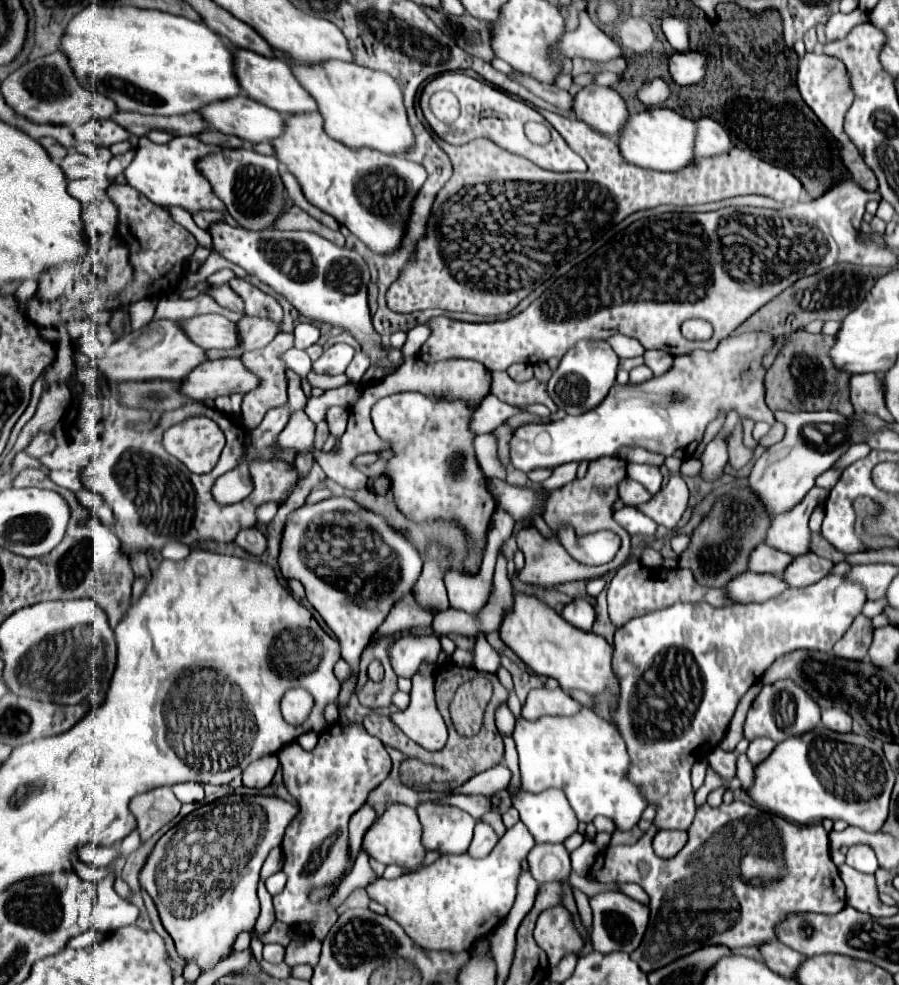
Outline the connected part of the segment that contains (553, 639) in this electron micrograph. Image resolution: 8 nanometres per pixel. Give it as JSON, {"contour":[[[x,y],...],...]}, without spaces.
{"contour":[[[515,592],[515,608],[509,612],[501,624],[501,638],[503,642],[513,648],[513,652],[535,672],[547,678],[555,678],[563,690],[583,690],[591,696],[611,696],[619,698],[619,678],[613,670],[613,646],[599,634],[593,632],[581,632],[575,630],[571,624],[567,624],[553,608],[537,600],[535,596],[525,596],[521,592]]]}

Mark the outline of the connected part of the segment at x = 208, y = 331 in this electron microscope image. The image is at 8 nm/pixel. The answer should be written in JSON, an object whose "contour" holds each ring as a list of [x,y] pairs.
{"contour":[[[219,314],[195,316],[183,320],[183,328],[187,328],[187,336],[195,340],[201,348],[215,348],[215,350],[235,350],[241,344],[241,334],[237,324],[227,320]]]}

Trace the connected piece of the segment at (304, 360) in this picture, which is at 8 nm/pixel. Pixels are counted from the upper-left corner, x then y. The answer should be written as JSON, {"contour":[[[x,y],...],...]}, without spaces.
{"contour":[[[293,348],[293,350],[289,350],[287,354],[283,354],[283,362],[287,362],[287,366],[301,376],[303,391],[307,398],[311,398],[312,386],[309,386],[309,382],[307,382],[307,374],[311,372],[311,360],[309,360],[307,352]]]}

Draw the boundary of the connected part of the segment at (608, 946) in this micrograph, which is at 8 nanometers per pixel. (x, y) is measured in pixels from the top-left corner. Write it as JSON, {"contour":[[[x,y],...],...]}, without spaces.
{"contour":[[[599,892],[599,894],[591,896],[589,902],[593,908],[593,932],[591,932],[593,948],[601,950],[601,952],[623,950],[623,952],[631,954],[641,944],[643,934],[647,930],[649,908],[621,892]]]}

